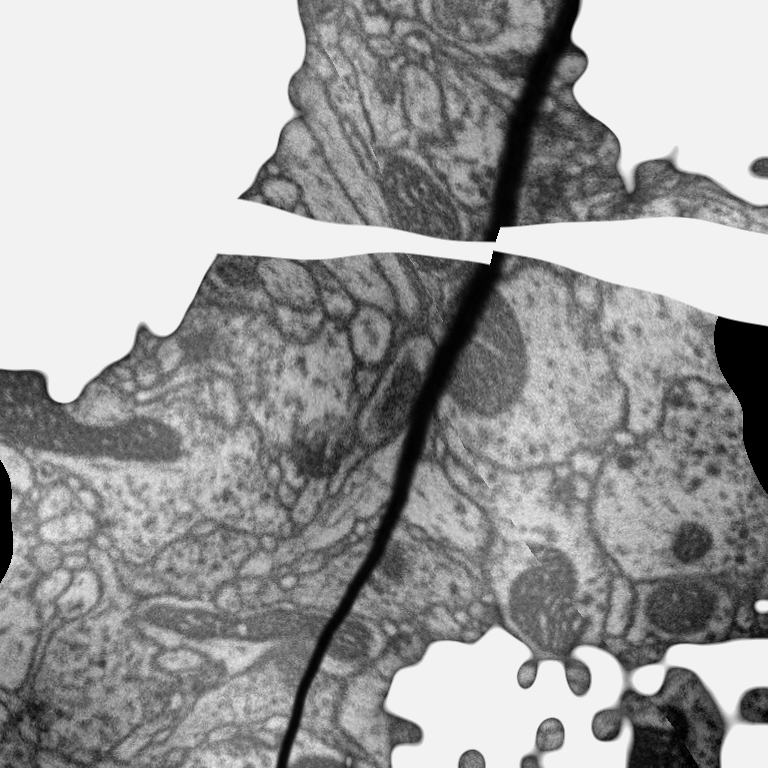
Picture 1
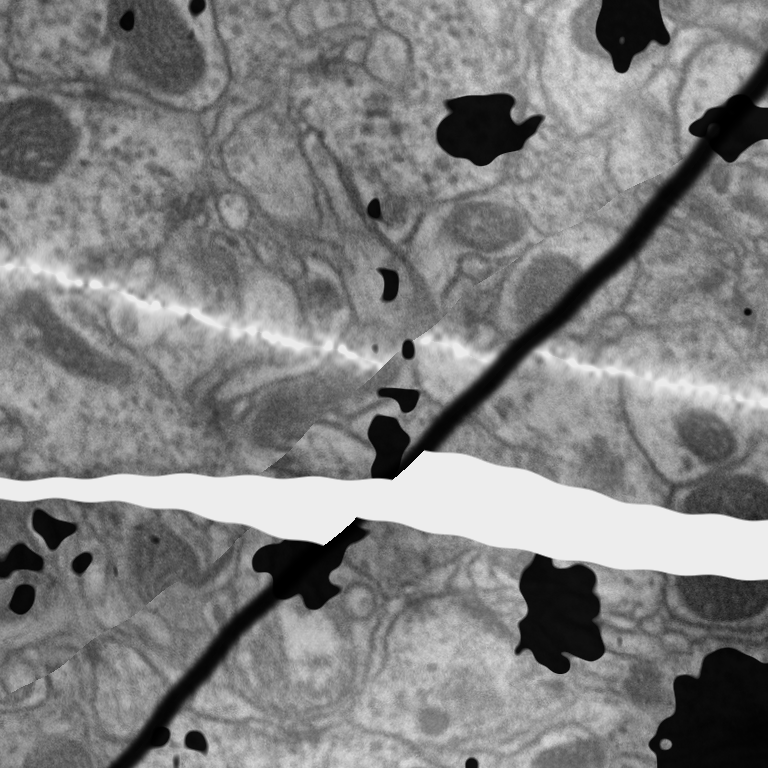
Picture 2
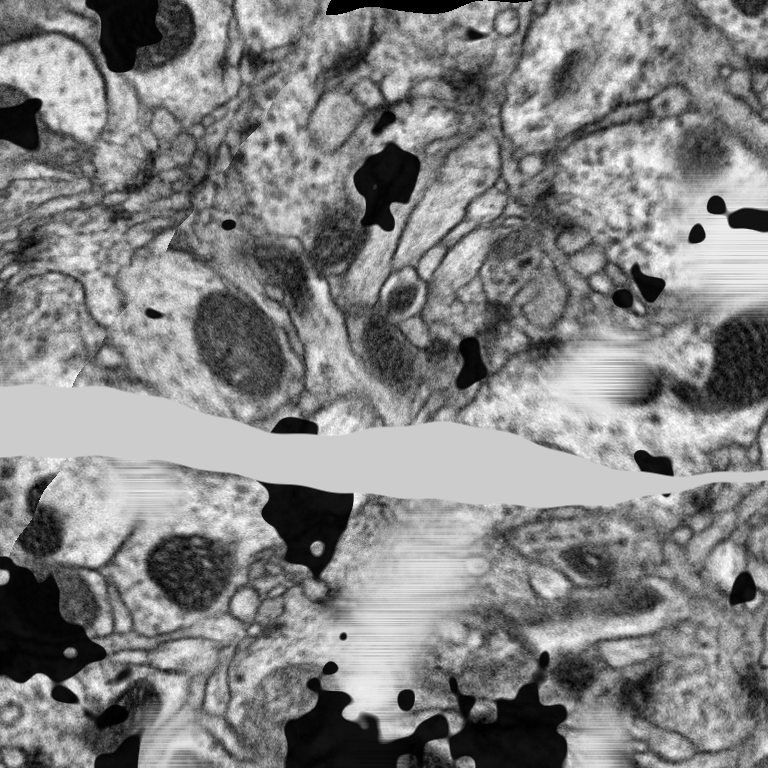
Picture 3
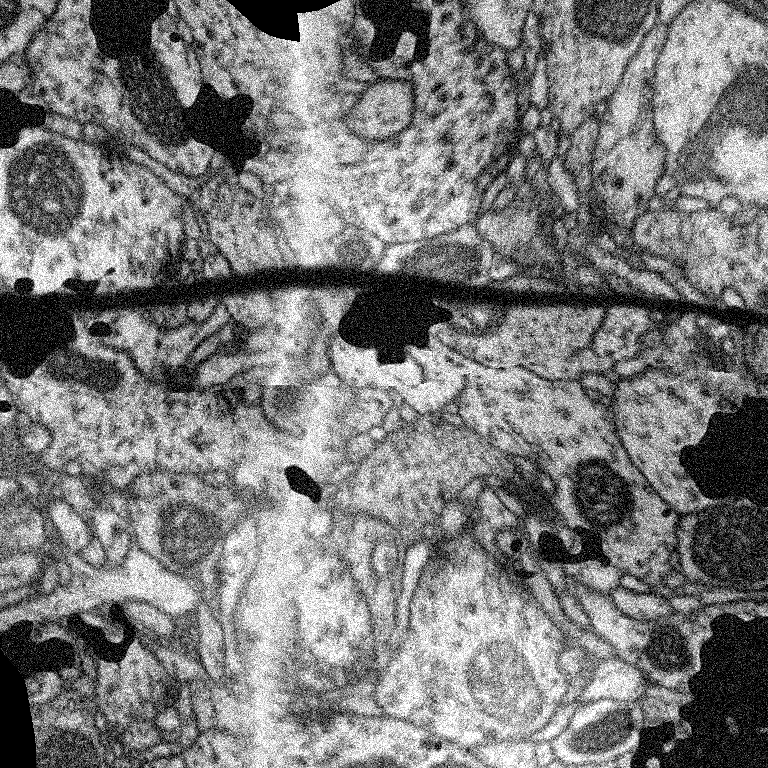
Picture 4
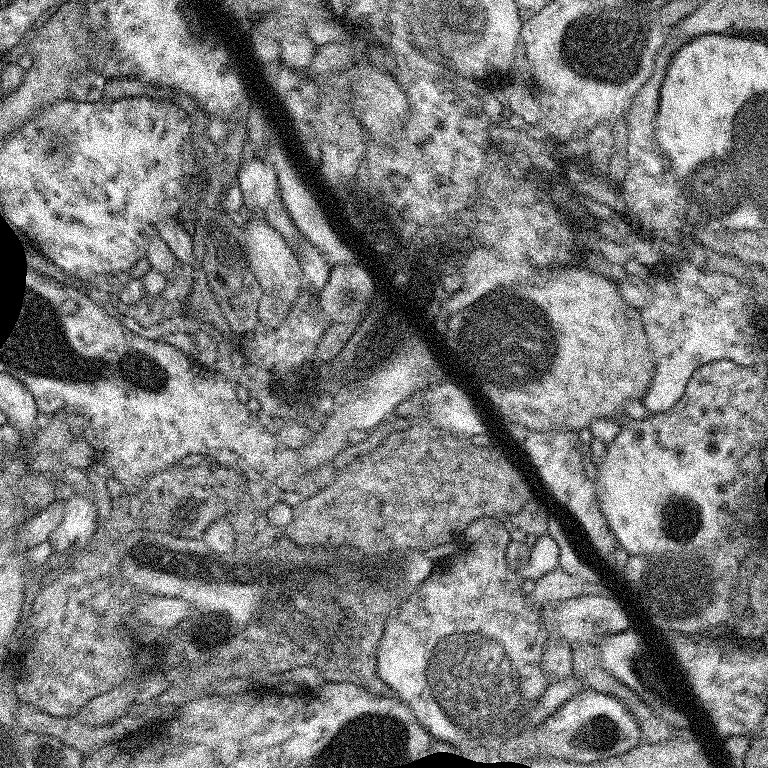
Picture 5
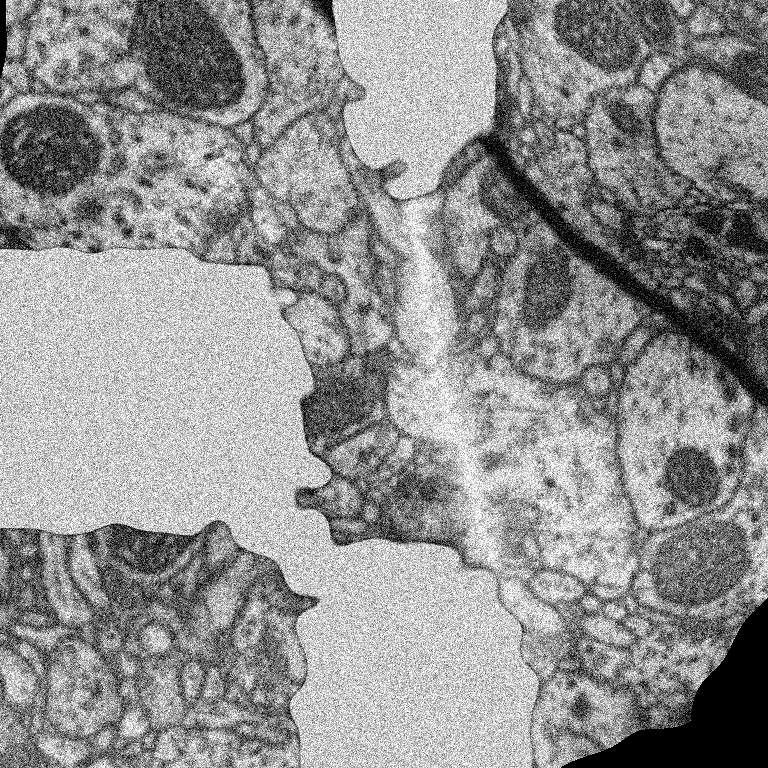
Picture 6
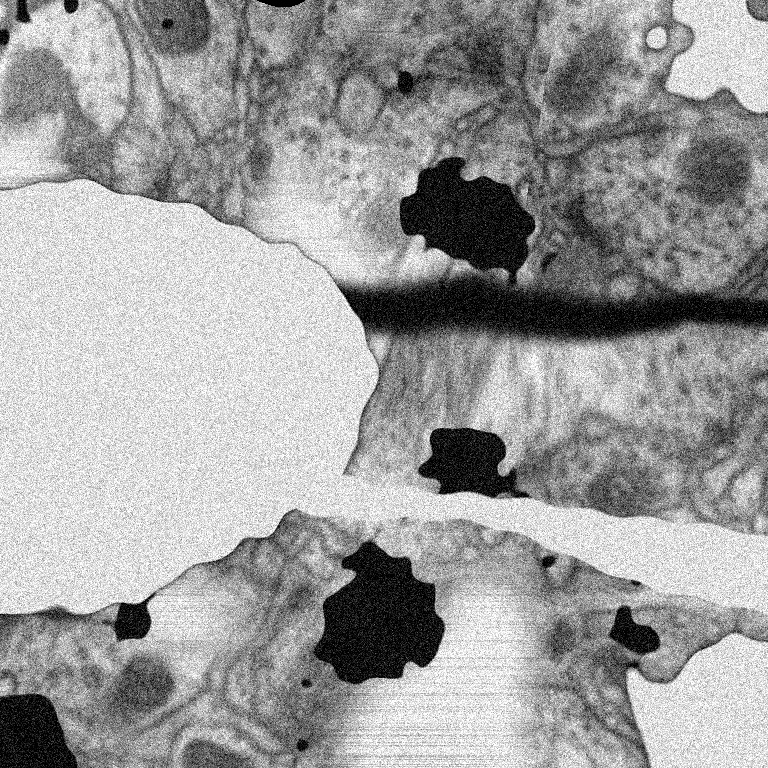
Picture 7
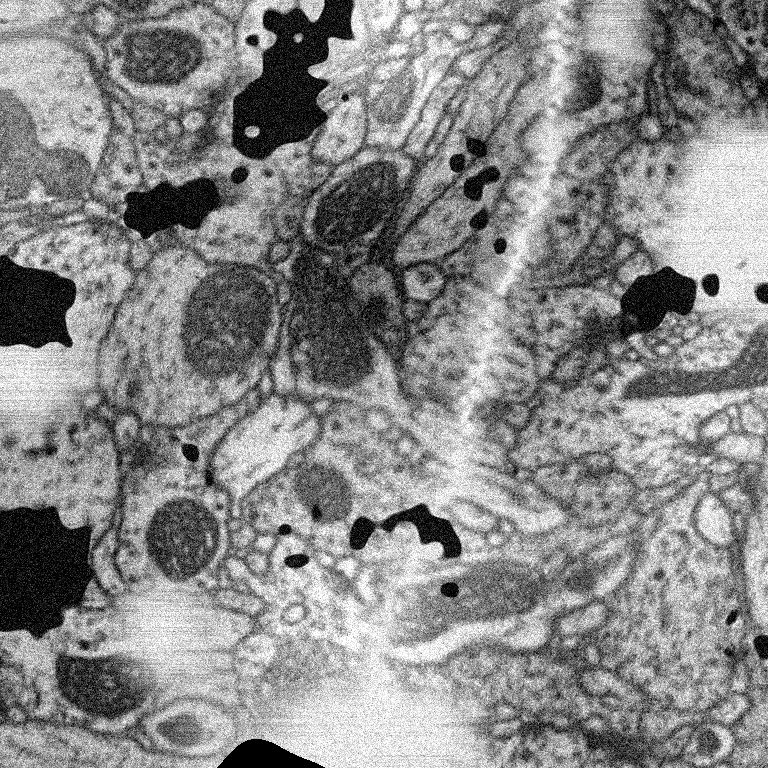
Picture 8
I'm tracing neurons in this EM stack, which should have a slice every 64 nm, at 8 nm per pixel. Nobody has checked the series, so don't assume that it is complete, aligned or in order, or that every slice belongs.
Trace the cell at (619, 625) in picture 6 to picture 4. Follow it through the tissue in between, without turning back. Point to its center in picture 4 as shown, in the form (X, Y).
(649, 606)

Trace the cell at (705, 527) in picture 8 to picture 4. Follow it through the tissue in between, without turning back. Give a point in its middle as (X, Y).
(75, 533)

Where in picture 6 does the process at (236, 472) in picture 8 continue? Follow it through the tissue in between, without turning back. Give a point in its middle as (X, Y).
(419, 410)

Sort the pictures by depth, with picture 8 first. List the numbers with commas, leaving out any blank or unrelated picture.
8, 1, 5, 3, 7, 4, 2, 6

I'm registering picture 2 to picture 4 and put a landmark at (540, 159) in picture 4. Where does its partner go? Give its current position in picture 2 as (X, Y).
(552, 153)

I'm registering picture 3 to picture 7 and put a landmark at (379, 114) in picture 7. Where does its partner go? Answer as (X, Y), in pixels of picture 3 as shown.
(355, 129)

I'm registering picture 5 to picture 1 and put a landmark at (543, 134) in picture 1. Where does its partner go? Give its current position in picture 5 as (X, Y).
(583, 173)

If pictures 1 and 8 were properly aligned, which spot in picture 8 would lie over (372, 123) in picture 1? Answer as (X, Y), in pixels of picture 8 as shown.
(404, 140)

